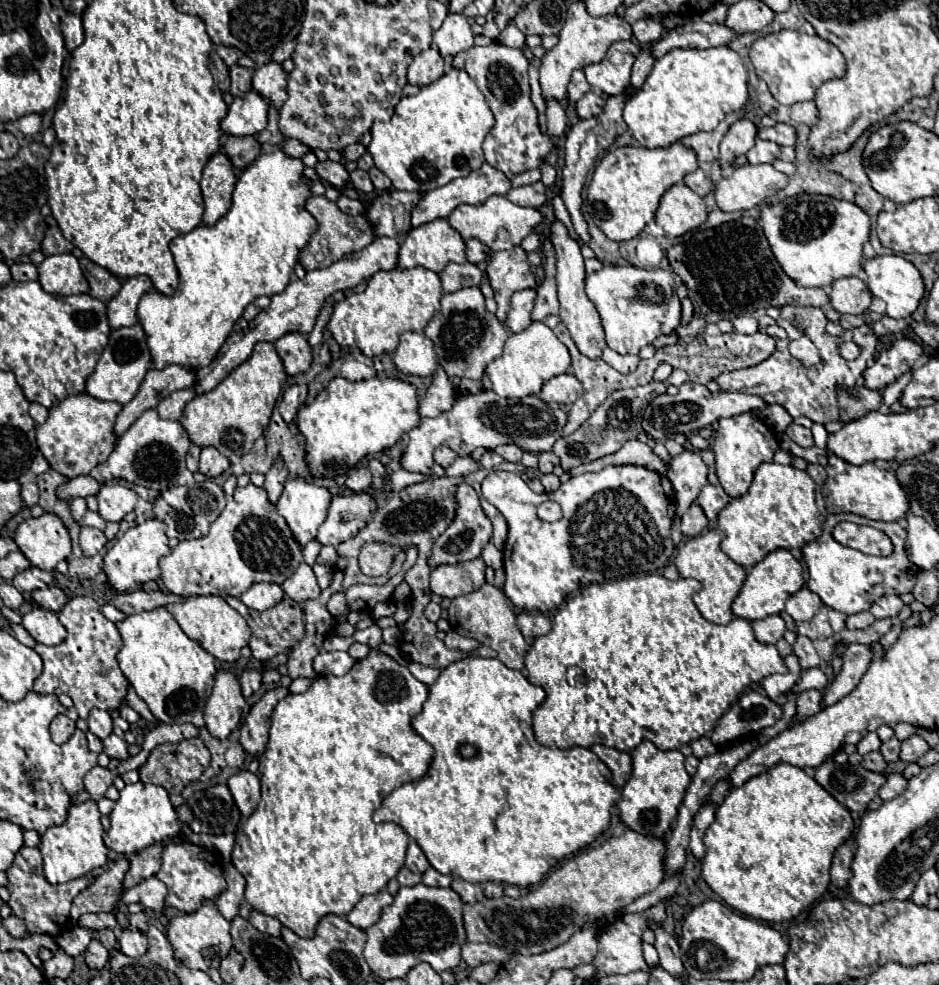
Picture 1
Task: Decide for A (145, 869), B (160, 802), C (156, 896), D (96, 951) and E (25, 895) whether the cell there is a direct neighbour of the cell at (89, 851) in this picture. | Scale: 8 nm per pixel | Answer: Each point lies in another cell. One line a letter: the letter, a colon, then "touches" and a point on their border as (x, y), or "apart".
A: apart
B: touches (104, 842)
C: apart
D: apart
E: touches (45, 875)

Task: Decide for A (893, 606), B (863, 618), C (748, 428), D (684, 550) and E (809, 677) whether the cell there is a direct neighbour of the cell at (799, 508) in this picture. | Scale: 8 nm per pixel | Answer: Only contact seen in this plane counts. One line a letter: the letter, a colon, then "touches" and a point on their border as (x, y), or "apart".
A: apart
B: apart
C: touches (752, 479)
D: touches (727, 554)
E: apart

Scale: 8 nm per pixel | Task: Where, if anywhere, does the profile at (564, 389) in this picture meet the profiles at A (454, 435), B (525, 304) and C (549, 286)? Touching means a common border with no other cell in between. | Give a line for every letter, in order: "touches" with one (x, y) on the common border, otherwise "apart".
A: touches (543, 400)
B: apart
C: apart

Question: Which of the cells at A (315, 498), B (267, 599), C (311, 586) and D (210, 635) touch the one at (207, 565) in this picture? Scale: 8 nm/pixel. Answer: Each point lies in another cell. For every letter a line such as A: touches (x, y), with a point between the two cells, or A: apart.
A: touches (288, 525)
B: touches (258, 582)
C: touches (290, 574)
D: touches (205, 594)

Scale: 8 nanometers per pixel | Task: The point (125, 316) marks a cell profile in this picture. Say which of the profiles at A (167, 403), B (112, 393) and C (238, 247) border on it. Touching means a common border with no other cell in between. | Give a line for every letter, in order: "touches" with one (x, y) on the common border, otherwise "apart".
A: apart
B: touches (124, 326)
C: touches (138, 302)

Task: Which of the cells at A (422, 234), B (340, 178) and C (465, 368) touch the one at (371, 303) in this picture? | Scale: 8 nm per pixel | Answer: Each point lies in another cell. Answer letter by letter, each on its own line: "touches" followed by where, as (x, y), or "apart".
A: touches (421, 266)
B: apart
C: touches (436, 314)

